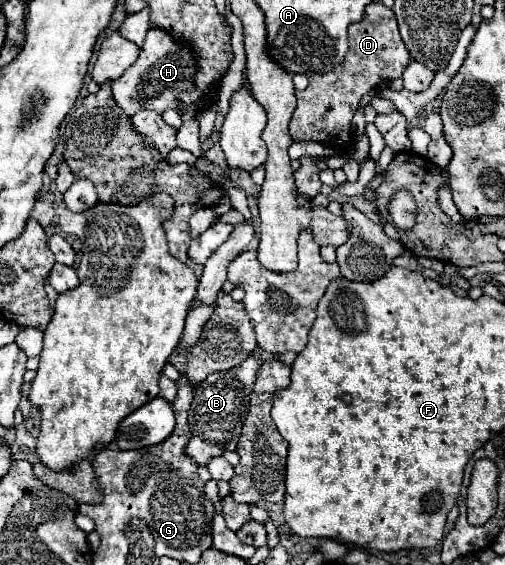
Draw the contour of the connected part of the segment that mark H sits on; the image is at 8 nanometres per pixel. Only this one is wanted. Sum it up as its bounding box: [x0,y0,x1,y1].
[112,29,198,117]

